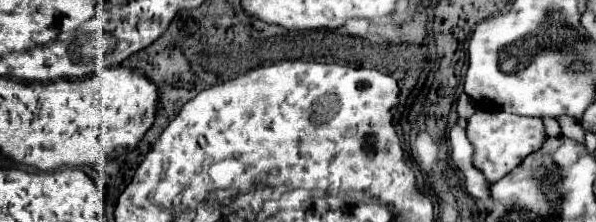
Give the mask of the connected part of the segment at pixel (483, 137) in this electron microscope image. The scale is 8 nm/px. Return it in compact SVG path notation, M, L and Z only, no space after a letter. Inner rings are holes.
M476 110L476 114L468 118L466 132L468 140L474 146L474 166L478 166L486 174L490 184L514 170L518 162L522 162L526 154L538 150L538 146L542 146L546 138L544 124L540 118L508 114L502 110Z

